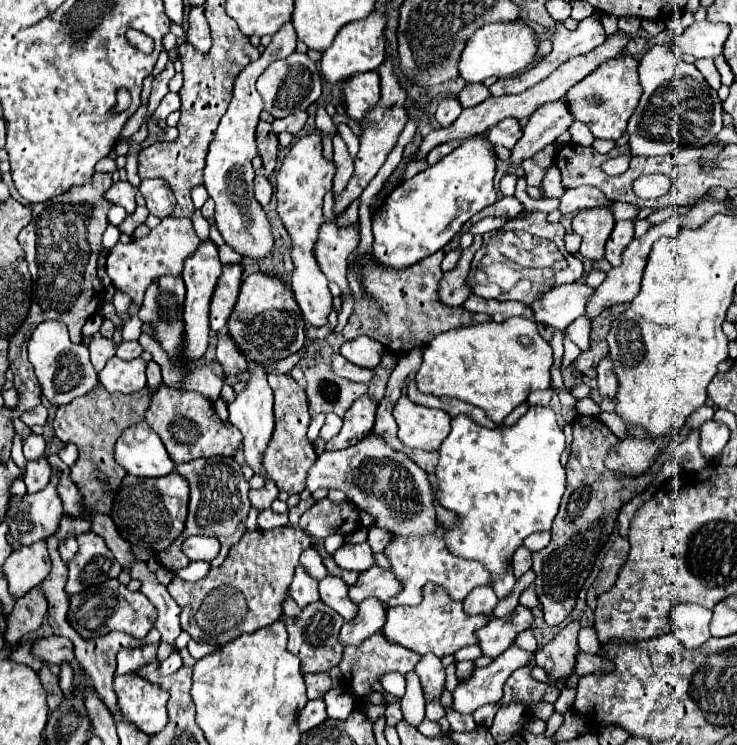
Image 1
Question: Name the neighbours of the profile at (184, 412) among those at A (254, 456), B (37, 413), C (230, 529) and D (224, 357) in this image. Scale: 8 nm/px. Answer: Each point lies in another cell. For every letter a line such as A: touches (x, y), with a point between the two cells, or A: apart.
A: touches (237, 429)
B: apart
C: touches (204, 457)
D: apart

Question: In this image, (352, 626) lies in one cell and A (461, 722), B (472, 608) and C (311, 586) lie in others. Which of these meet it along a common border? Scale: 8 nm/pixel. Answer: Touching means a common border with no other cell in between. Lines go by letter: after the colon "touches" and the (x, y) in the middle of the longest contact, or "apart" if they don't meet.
A: apart
B: apart
C: apart

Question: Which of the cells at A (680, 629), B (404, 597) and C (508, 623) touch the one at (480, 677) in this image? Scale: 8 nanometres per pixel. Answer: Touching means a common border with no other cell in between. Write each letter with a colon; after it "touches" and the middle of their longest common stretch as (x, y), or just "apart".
A: apart
B: apart
C: touches (502, 651)

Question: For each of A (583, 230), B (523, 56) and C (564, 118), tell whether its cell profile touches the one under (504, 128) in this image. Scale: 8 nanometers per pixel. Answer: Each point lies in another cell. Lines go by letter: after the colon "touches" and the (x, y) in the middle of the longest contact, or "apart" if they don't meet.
A: apart
B: apart
C: touches (517, 140)

